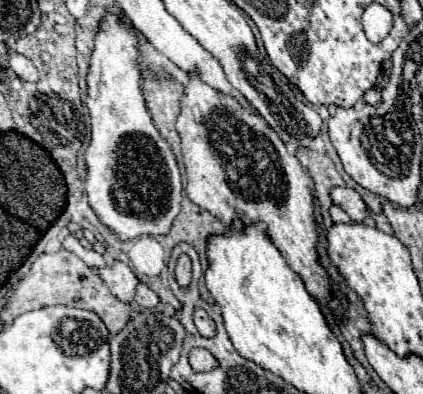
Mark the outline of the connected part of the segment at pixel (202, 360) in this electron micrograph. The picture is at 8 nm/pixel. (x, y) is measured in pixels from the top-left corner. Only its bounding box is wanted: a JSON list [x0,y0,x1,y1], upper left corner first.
[188,348,218,372]

